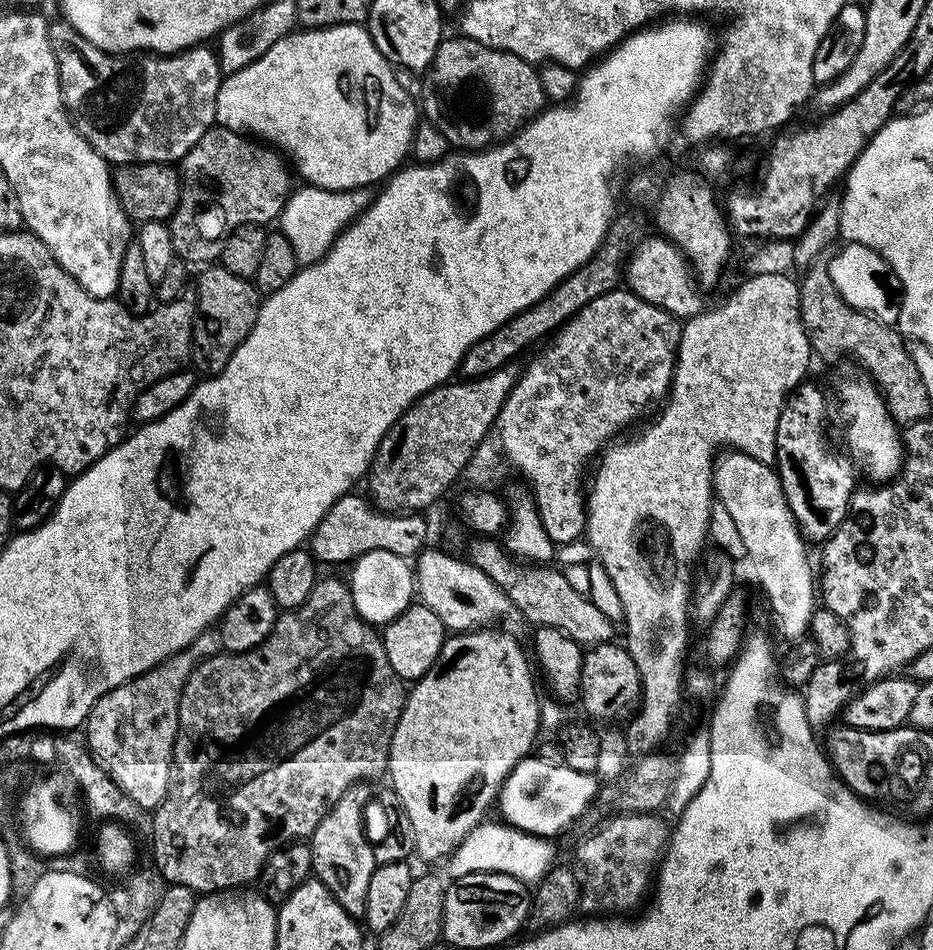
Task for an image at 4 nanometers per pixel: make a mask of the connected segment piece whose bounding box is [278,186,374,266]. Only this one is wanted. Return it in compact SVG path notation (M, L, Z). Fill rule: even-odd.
M300 187L289 195L286 206L278 217L278 228L284 236L290 238L301 265L307 266L316 263L331 250L332 244L344 233L345 228L361 212L368 209L374 196L368 188L351 188L345 192L331 192L325 188Z

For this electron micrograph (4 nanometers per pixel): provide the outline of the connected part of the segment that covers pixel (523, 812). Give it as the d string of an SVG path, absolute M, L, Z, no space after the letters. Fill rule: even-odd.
M529 754L510 770L498 793L499 819L503 823L532 836L553 838L563 828L575 825L589 811L598 795L597 777L590 772L570 770L563 762L555 763L547 764L536 754Z

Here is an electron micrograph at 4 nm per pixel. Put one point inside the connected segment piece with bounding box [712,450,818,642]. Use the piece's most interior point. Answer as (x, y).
(751, 492)

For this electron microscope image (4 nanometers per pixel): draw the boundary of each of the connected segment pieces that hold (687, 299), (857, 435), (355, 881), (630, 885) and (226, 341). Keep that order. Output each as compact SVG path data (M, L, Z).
M655 235L649 240L644 238L637 243L636 251L632 253L626 265L627 287L638 298L666 310L681 321L686 321L691 316L705 311L706 303L704 304L699 292L701 289L694 283L694 272L690 267L690 261L681 252L680 247L663 235Z
M867 375L852 376L840 384L840 412L848 416L848 448L851 459L858 465L859 471L869 476L872 482L888 482L895 477L904 464L904 441L901 429L893 420L880 389Z
M361 782L347 788L318 822L310 837L312 876L326 886L348 916L357 918L364 915L370 874L374 874L377 865L372 844L364 837L364 803L368 800L368 786Z
M647 812L612 814L599 827L589 831L585 835L589 836L577 846L576 864L574 863L574 876L578 881L578 900L582 908L584 904L585 910L588 911L585 913L632 914L645 903L646 897L653 887L658 865L667 849L670 839L669 825L664 825L659 820L660 818L659 815L649 814Z
M208 266L196 284L194 303L196 319L192 333L191 363L201 373L215 374L224 371L226 362L242 346L244 339L254 330L254 322L260 313L262 293L251 279L234 274L222 266Z

